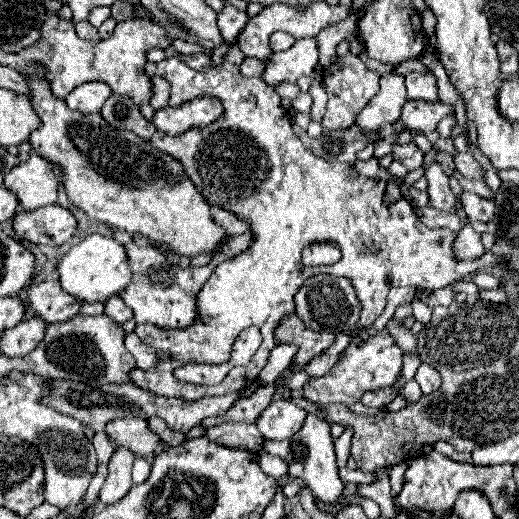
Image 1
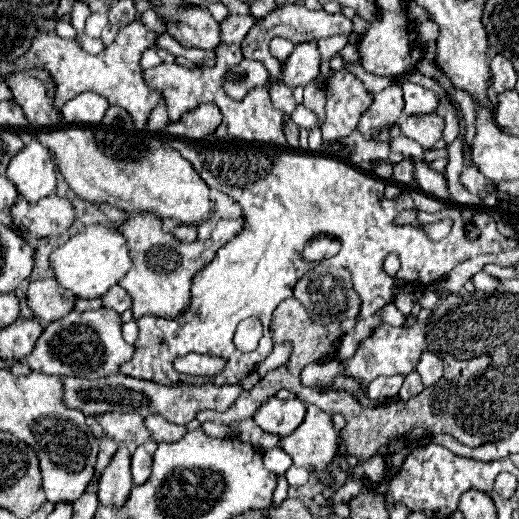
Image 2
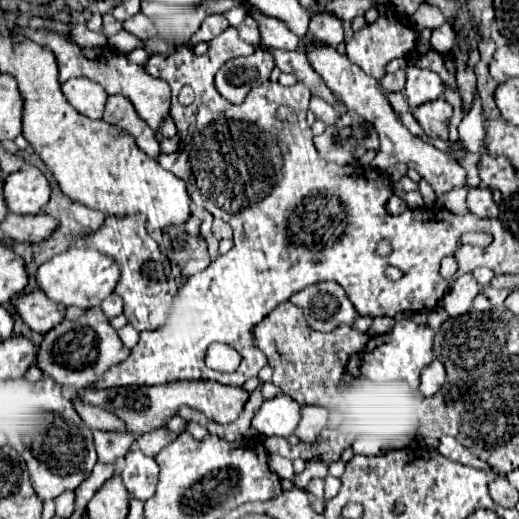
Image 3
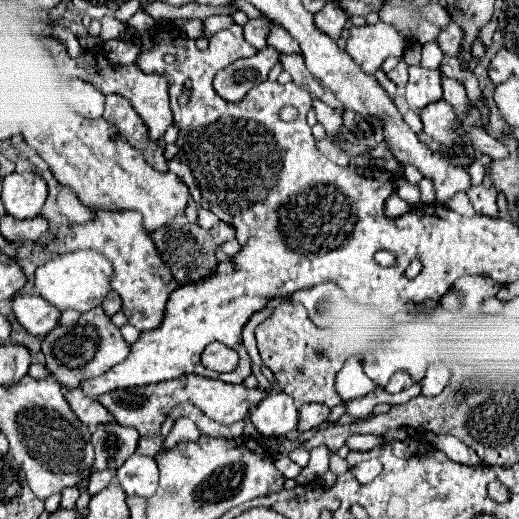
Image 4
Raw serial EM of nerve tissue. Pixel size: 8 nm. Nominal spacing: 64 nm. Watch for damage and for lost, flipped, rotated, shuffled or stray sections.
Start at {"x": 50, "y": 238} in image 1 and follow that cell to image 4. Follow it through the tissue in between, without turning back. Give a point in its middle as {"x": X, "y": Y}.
{"x": 29, "y": 230}

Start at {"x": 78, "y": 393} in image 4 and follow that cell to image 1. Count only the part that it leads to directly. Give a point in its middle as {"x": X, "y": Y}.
{"x": 133, "y": 434}

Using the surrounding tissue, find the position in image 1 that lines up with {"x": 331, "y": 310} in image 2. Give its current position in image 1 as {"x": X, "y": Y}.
{"x": 329, "y": 319}

